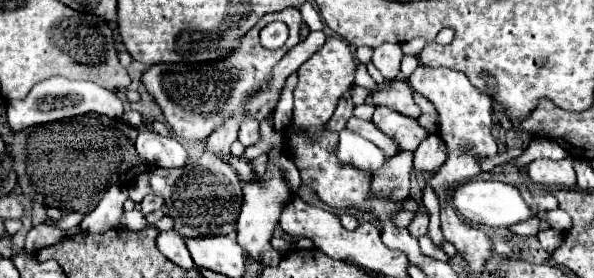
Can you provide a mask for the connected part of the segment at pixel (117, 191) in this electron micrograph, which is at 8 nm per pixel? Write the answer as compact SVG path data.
M120 183L110 185L98 207L88 213L80 223L80 229L86 233L104 233L107 229L116 229L120 225L122 205L128 199L128 189Z

